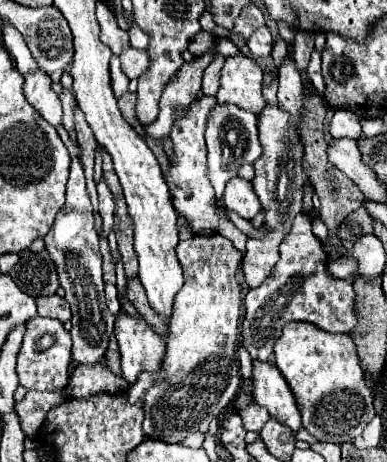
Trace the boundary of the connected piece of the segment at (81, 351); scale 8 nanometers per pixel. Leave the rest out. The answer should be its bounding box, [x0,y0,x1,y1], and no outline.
[46,157,114,365]

